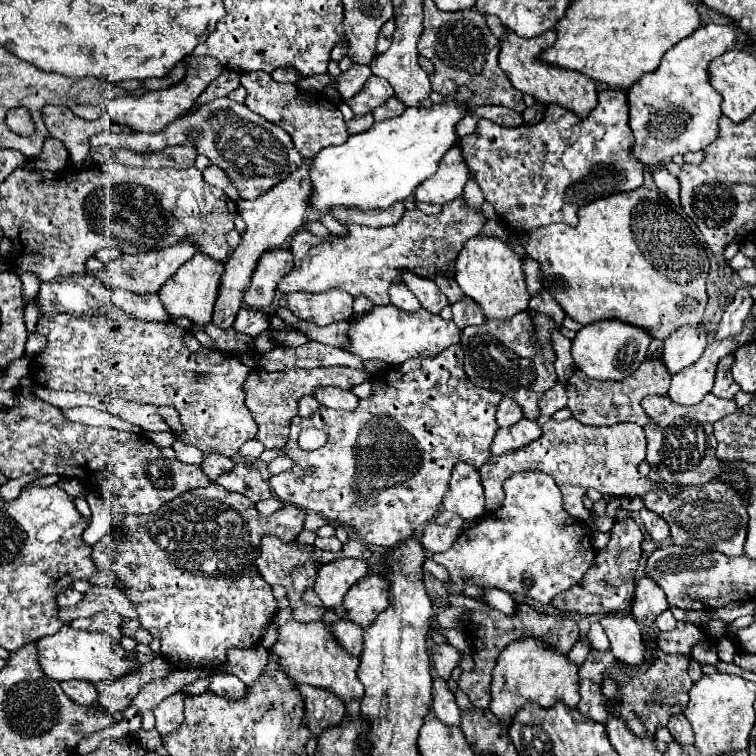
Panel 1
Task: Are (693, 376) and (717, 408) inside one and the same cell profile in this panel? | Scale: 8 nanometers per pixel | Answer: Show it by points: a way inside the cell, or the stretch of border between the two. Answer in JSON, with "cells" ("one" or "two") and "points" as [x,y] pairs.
{"cells":"two","points":[[667,396],[669,397],[669,400],[673,401],[673,404],[678,404],[681,406],[692,406],[697,405],[708,393],[712,392]]}

